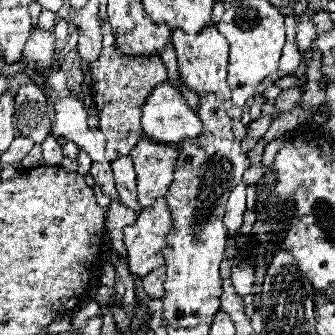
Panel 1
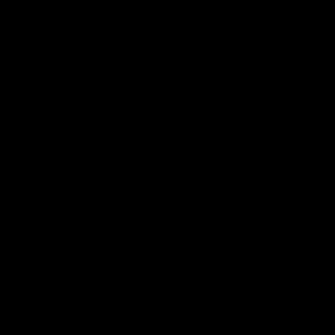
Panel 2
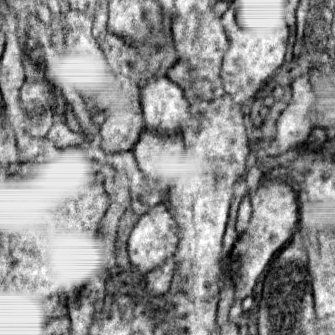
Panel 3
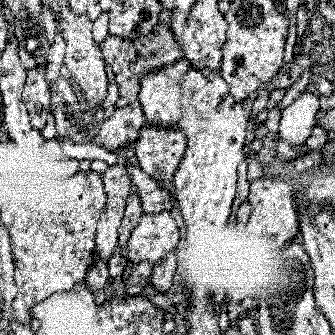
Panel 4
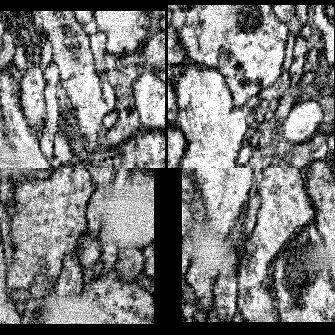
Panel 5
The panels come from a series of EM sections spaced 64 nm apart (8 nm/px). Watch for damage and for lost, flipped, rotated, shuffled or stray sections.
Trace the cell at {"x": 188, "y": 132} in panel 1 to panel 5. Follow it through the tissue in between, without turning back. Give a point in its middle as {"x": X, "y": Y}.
{"x": 153, "y": 100}

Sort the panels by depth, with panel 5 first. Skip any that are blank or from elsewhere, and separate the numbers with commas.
5, 4, 3, 1

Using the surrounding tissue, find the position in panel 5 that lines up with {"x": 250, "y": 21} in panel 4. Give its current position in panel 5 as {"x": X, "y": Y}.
{"x": 249, "y": 26}

